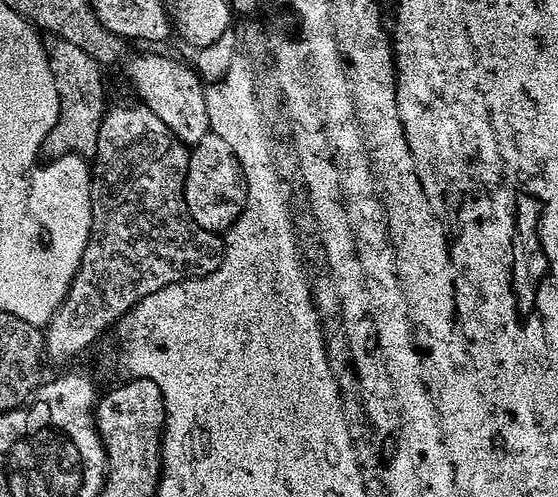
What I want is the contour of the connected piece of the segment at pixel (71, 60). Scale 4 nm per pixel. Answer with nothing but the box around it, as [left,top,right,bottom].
[40,39,108,162]

